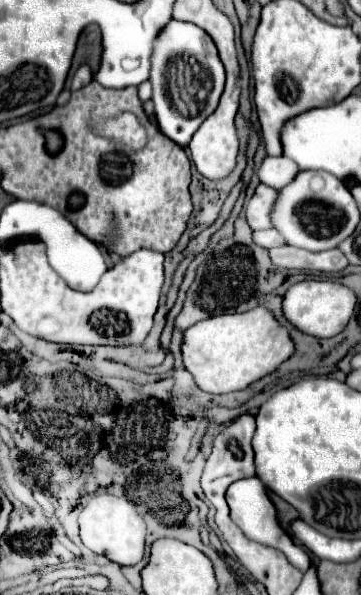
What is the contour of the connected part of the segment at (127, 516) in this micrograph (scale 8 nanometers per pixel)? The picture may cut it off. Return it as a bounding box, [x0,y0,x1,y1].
[79,494,145,566]

